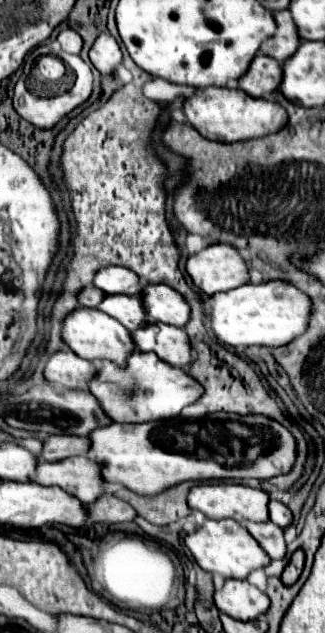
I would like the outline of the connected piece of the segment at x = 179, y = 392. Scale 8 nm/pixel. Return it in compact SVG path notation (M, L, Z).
M132 351L126 357L124 367L114 361L100 361L96 375L88 381L88 389L98 399L108 419L118 423L172 419L186 405L192 405L202 393L200 383L192 379L184 369L160 361L160 357L156 357L154 353L142 353L142 351Z

